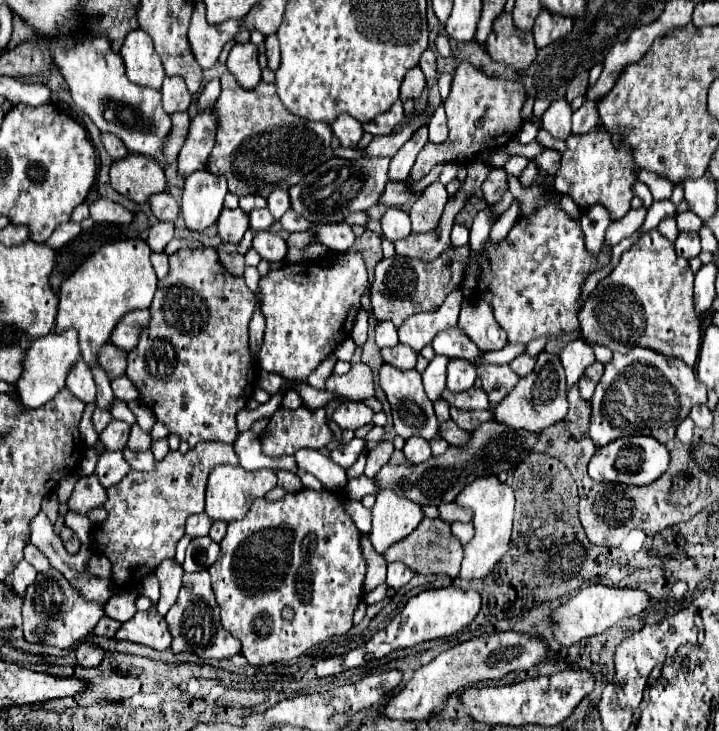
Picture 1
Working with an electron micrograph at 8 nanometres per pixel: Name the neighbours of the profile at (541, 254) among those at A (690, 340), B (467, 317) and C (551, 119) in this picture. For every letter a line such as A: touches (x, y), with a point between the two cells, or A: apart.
A: touches (578, 319)
B: touches (493, 315)
C: apart

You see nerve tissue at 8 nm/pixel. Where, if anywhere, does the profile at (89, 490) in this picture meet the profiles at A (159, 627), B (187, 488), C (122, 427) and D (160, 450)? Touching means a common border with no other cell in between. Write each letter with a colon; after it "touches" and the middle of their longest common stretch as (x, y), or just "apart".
A: apart
B: touches (105, 498)
C: apart
D: apart

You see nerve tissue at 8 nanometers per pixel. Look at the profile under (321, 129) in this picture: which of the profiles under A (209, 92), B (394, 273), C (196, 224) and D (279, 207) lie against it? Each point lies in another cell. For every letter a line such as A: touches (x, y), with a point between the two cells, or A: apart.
A: touches (220, 88)
B: apart
C: touches (219, 175)
D: touches (275, 188)

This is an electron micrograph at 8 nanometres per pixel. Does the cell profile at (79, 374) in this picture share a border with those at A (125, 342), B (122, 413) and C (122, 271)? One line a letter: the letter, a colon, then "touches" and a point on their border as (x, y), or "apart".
A: apart
B: apart
C: touches (93, 376)

